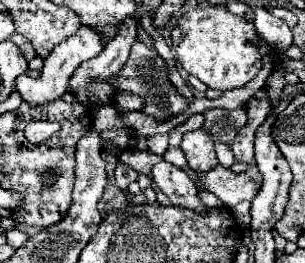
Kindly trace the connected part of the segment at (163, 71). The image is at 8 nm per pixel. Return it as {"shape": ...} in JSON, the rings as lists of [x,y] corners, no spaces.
{"shape":[[[134,41],[132,49],[130,49],[130,57],[128,61],[124,63],[124,67],[120,69],[118,77],[112,79],[110,83],[114,87],[116,93],[134,93],[134,95],[140,95],[144,97],[144,107],[140,109],[140,113],[144,115],[150,115],[158,121],[168,121],[168,119],[174,119],[176,115],[180,115],[182,111],[188,109],[188,99],[176,89],[176,85],[170,81],[170,71],[168,71],[168,65],[166,61],[154,53],[152,47],[148,47],[146,43],[142,41]]]}

